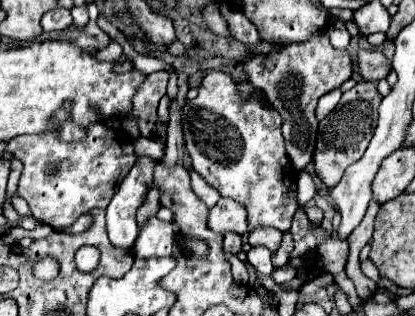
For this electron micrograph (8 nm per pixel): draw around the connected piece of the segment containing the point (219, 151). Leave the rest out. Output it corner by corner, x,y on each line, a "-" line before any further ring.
209,72
201,84
197,98
193,102
187,102
181,110
183,118
183,136
185,136
185,148
191,156
193,170
201,174
211,186
219,190
221,196
233,198
239,204
243,204
249,212
249,230
255,226
275,226
277,230
285,232
291,226
293,214
299,208
297,206
297,174
293,172
293,166
287,158
283,136
281,136
281,116
269,106
263,106
259,100
245,100
237,94
235,82
225,72

